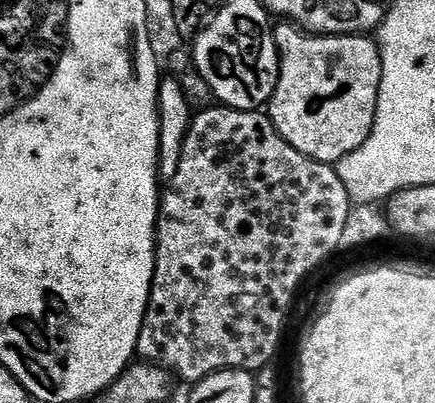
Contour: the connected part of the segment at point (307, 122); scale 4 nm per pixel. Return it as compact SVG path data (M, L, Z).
M288 21L281 22L275 28L274 34L280 52L280 76L272 100L266 107L267 114L280 136L290 145L294 145L298 153L335 165L357 151L372 132L382 81L380 44L364 33L313 35Z

